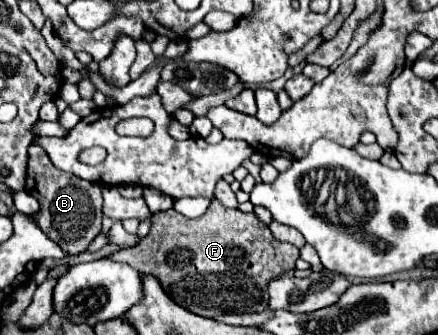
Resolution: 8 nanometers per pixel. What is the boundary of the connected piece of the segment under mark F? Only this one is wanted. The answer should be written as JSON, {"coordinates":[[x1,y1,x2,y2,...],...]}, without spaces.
{"coordinates":[[212,199,206,213,198,219,188,219,174,209,154,213,150,233,136,247,120,249,106,257,120,263,128,263,140,273,154,275,162,283,164,291,178,305,196,315,216,319,226,313,262,313,268,307,266,283,294,269,294,263,300,257,300,249,290,243,274,239,270,229,254,213,244,213,240,209,226,209,218,199]]}

